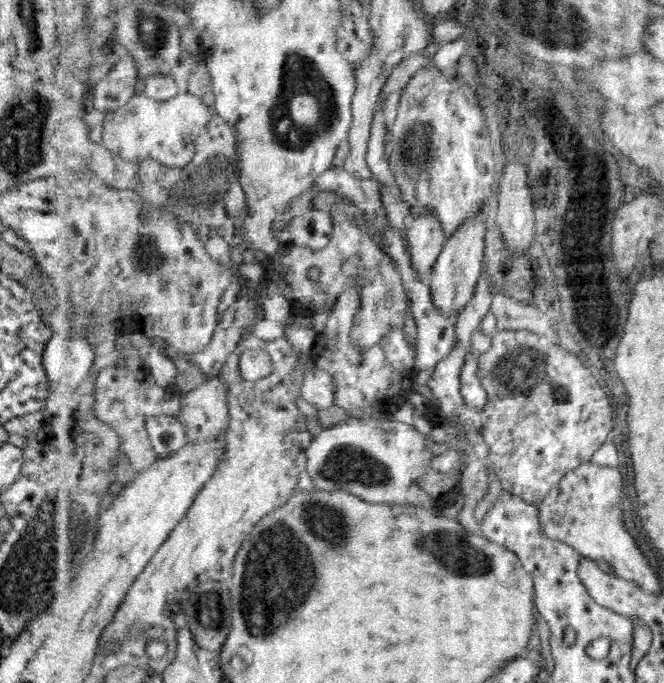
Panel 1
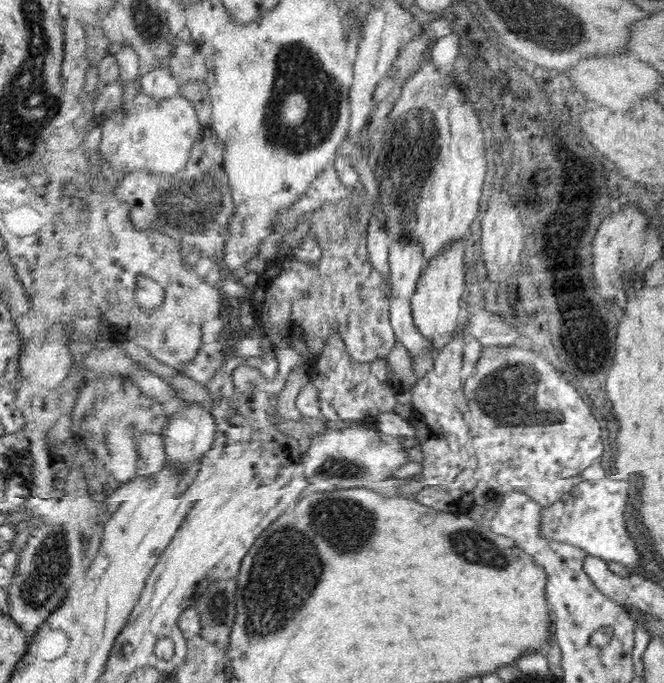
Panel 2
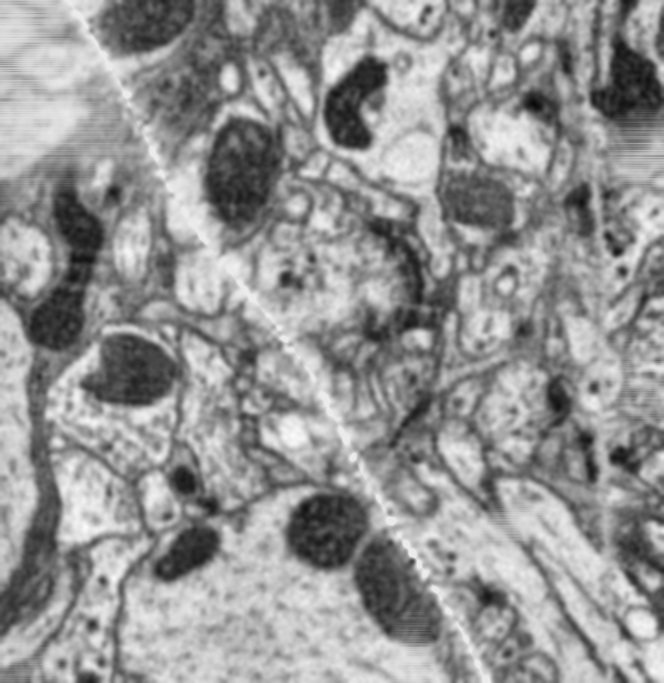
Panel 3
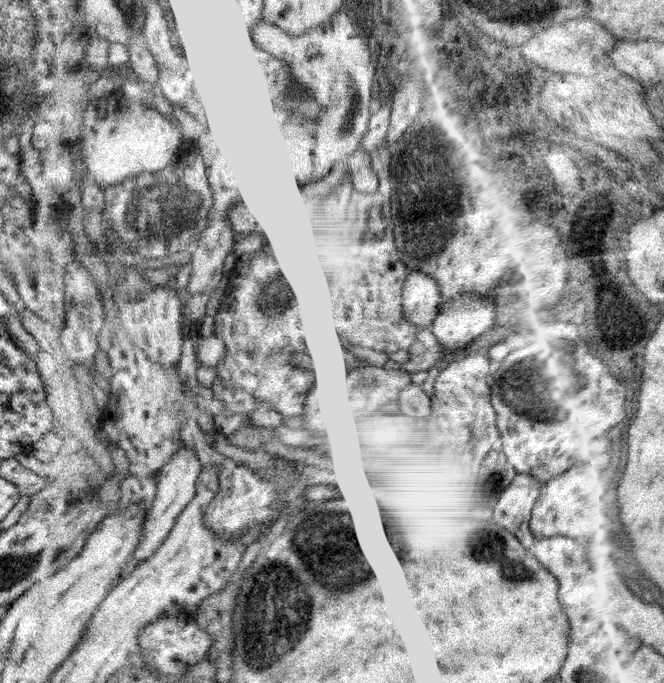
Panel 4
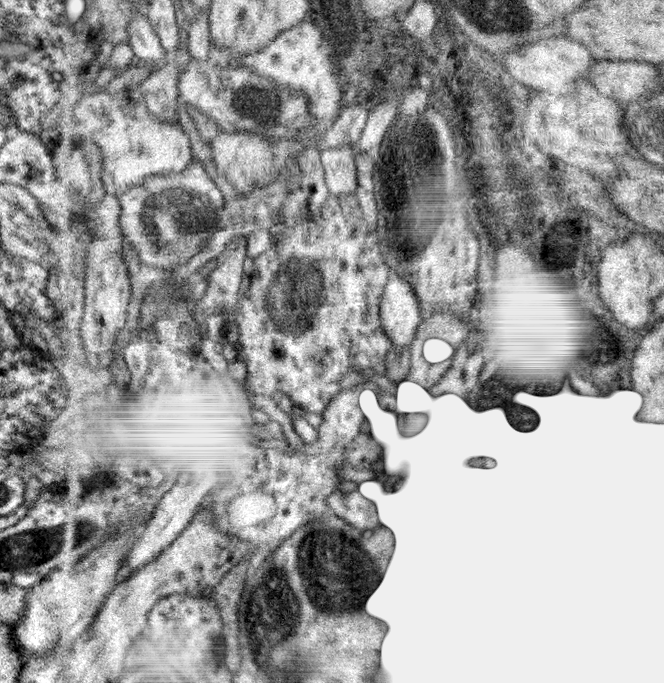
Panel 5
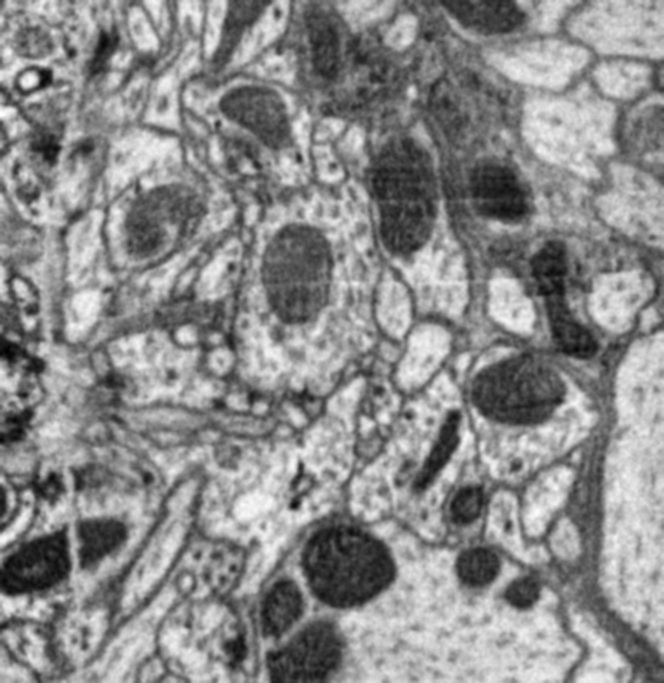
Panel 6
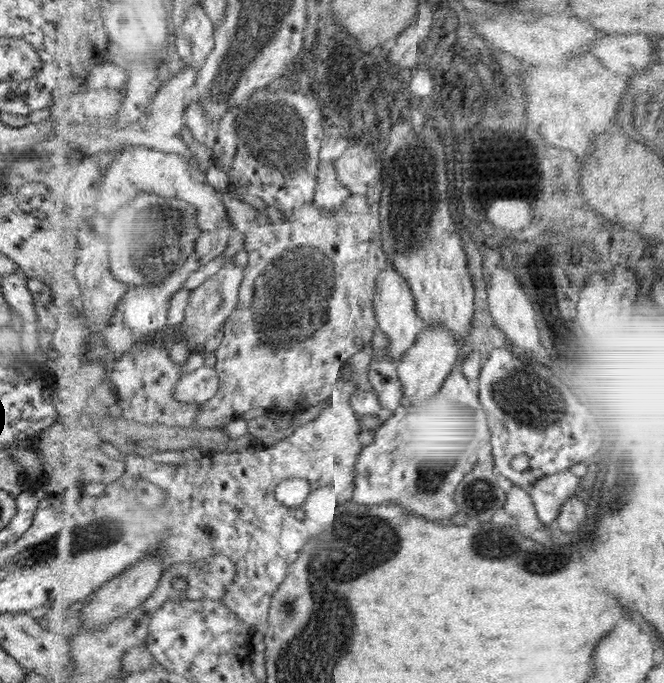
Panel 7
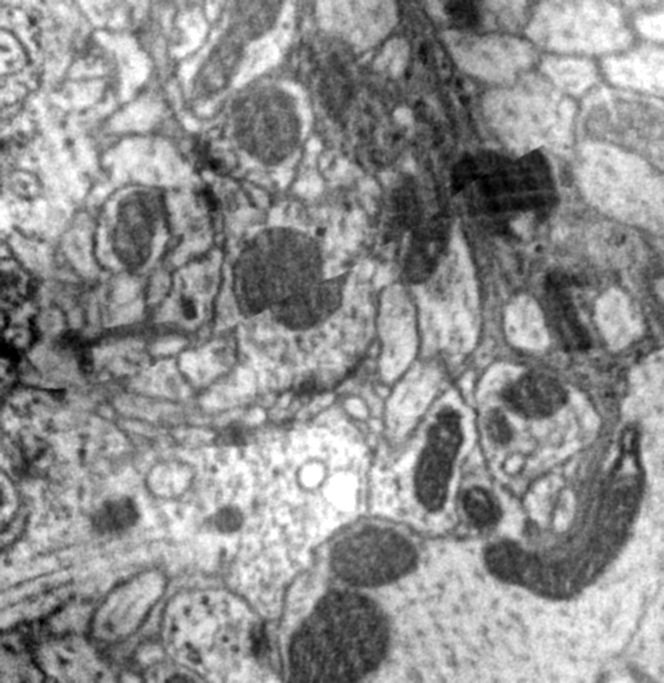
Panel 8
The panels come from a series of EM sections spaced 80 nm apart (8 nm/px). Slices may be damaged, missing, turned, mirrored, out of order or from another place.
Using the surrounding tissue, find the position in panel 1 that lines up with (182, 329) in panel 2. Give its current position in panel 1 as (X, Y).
(194, 315)

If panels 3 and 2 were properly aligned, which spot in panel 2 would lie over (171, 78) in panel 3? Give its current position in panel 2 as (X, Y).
(494, 66)

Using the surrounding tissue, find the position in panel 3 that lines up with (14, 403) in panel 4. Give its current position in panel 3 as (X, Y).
(654, 386)

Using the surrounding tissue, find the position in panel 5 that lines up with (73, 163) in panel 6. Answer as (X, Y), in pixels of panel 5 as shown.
(76, 156)

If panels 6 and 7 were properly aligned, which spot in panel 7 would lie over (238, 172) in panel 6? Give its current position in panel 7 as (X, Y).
(244, 191)

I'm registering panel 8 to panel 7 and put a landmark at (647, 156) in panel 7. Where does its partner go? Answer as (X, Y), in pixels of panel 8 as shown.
(649, 165)

